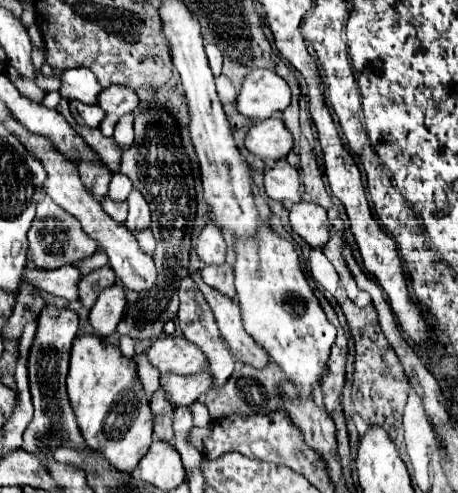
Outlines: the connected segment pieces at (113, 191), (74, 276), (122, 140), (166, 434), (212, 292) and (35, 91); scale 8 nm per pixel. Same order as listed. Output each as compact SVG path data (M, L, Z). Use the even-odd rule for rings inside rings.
M117 172L117 174L113 176L113 180L111 180L111 186L109 186L109 196L111 196L113 200L125 200L125 198L129 196L129 192L131 192L131 190L133 190L131 180L129 180L125 174Z
M61 266L59 270L39 270L39 268L27 268L23 274L25 282L31 282L39 290L63 298L67 302L79 300L77 282L81 278L79 268L75 266Z
M125 114L125 118L117 122L113 138L121 148L127 148L133 142L133 114Z
M161 386L151 396L151 412L155 416L155 436L159 440L169 442L173 438L173 410L175 406L165 398L165 390Z
M191 274L191 278L197 282L199 290L203 292L207 304L211 306L217 326L221 330L221 336L225 340L225 344L229 346L233 358L237 362L249 364L253 368L263 368L269 362L269 356L265 354L265 348L257 346L257 342L245 332L243 324L241 324L241 310L239 310L239 302L237 300L229 300L227 296L223 296L221 292L217 292L215 288L209 288L199 274Z
M8 66L5 75L23 96L37 103L42 101L46 92L40 89L33 81L21 76L11 66Z

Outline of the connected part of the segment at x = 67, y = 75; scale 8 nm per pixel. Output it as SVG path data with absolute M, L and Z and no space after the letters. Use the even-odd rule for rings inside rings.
M73 68L73 70L65 70L61 74L61 96L69 98L69 100L79 100L85 104L95 104L97 96L103 88L99 86L97 78L93 76L91 70L85 68Z

